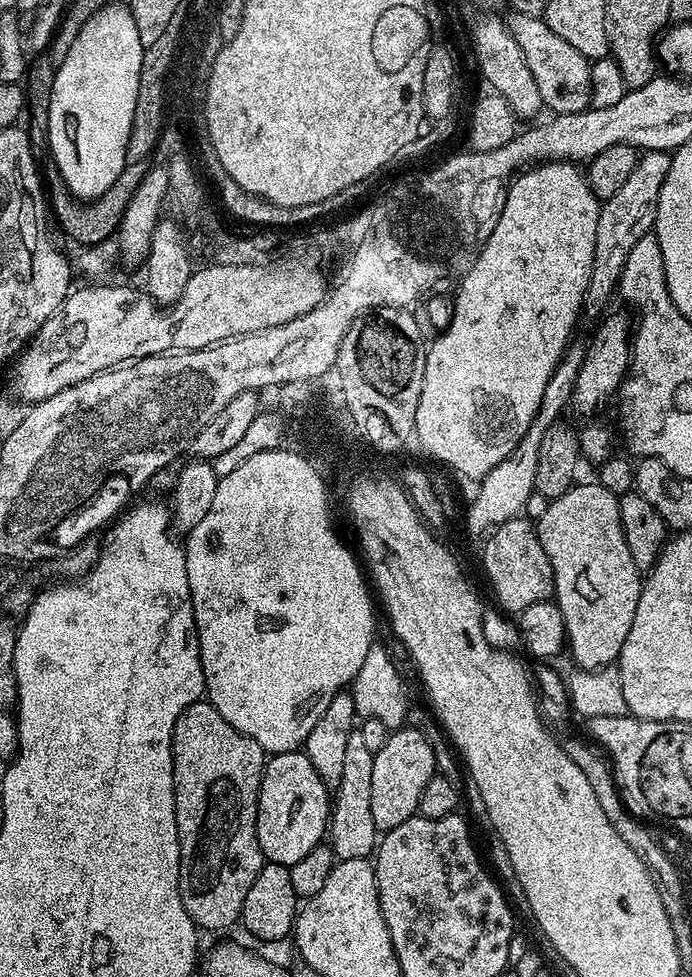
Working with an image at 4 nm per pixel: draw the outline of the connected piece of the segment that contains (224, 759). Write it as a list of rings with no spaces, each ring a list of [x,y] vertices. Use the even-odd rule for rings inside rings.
[[[197,702],[185,710],[174,726],[172,735],[172,769],[174,802],[180,843],[180,893],[186,914],[197,929],[228,928],[237,923],[254,878],[264,869],[265,858],[258,846],[256,815],[258,794],[266,763],[266,753],[254,738],[234,730],[213,704]]]

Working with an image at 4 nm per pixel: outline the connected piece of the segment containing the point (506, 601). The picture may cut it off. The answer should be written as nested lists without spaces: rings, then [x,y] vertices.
[[[519,514],[504,521],[489,531],[484,541],[484,576],[496,595],[495,603],[505,613],[518,614],[526,610],[526,606],[534,606],[534,602],[553,599],[554,574],[531,519]]]

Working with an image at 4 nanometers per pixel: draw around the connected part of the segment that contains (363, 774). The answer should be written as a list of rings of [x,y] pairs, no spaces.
[[[353,730],[346,745],[346,762],[343,763],[341,782],[334,789],[334,799],[330,804],[330,847],[335,852],[337,861],[371,857],[378,843],[374,814],[370,814],[370,770],[373,755],[362,742],[360,731]]]

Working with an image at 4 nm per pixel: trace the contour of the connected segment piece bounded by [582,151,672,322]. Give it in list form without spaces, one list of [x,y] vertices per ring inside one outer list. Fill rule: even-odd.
[[[645,151],[637,159],[634,170],[630,170],[630,178],[626,178],[626,183],[609,200],[601,203],[594,242],[594,262],[582,309],[585,321],[588,319],[596,322],[605,315],[609,307],[607,304],[612,300],[612,292],[614,296],[617,291],[622,270],[628,265],[630,250],[634,250],[636,243],[653,231],[658,210],[658,194],[662,190],[662,182],[666,182],[666,174],[670,174],[671,161],[671,155],[667,152]]]

